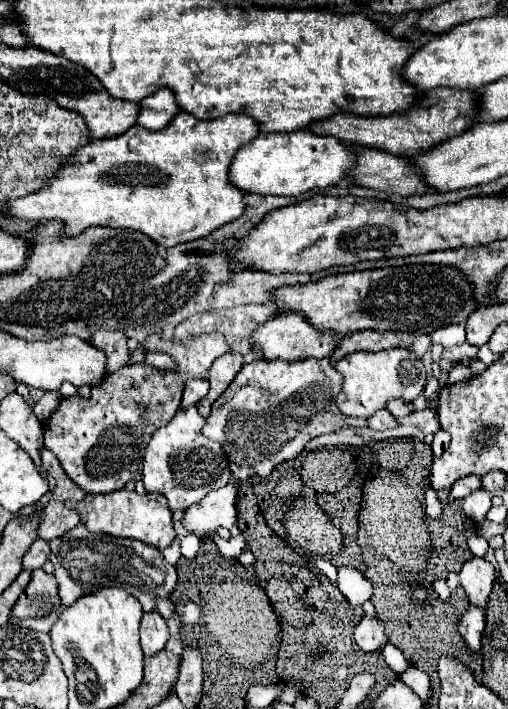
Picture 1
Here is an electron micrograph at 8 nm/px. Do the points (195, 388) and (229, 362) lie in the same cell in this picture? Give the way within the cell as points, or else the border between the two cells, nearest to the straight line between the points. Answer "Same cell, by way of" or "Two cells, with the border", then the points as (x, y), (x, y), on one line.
Two cells, with the border (196, 406), (196, 403), (199, 403), (200, 399), (203, 399), (208, 394), (210, 384), (207, 379)

